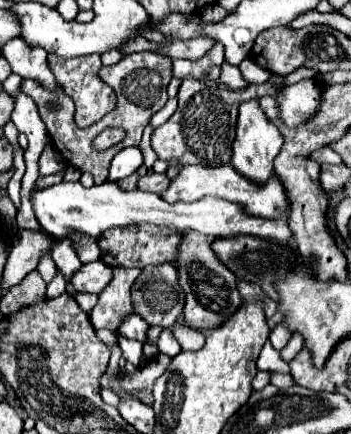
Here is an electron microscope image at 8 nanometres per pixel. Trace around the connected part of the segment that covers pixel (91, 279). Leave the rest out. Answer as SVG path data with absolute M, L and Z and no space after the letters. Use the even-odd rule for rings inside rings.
M93 261L83 265L83 269L79 269L79 273L75 273L73 277L73 285L79 293L101 293L109 283L113 269L103 265L103 261Z

